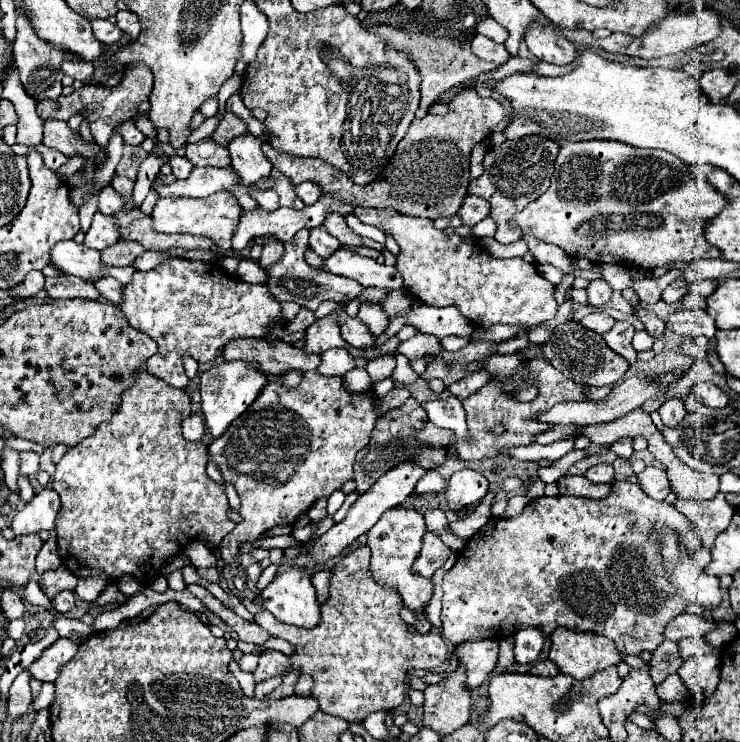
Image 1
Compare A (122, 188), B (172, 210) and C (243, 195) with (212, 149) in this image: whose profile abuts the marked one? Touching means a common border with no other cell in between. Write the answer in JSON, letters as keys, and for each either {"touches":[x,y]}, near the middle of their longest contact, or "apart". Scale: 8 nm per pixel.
{"A":"apart","B":"apart","C":{"touches":[212,166]}}

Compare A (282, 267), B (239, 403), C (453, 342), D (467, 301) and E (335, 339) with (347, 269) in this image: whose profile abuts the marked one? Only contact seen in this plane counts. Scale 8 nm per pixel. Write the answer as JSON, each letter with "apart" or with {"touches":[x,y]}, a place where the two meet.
{"A":{"touches":[345,276]},"B":"apart","C":"apart","D":{"touches":[401,275]},"E":"apart"}

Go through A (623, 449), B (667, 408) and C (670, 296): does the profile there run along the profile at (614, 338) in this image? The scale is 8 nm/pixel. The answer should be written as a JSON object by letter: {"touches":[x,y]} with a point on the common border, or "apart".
{"A":"apart","B":"apart","C":"apart"}

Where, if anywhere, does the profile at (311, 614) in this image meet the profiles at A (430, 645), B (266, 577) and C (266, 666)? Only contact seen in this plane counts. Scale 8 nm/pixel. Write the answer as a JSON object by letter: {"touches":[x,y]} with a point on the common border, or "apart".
{"A":{"touches":[288,623]},"B":{"touches":[268,583]},"C":"apart"}

